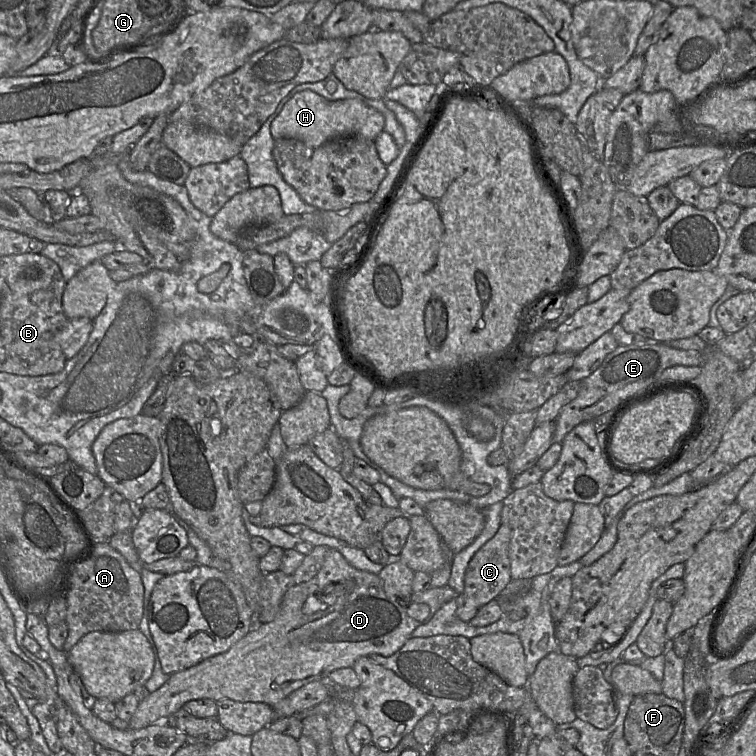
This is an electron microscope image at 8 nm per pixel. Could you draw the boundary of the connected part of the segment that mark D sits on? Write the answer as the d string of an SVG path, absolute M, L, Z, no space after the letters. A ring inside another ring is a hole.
M329 548L318 574L307 582L294 585L285 593L274 620L253 626L228 651L170 675L159 689L139 702L137 710L128 722L128 728L138 730L163 722L191 700L230 699L239 702L261 702L274 707L292 692L312 681L327 683L328 675L334 670L353 668L355 661L360 657L372 654L392 656L412 637L417 627L426 624L444 604L457 596L449 585L418 593L412 592L405 597L388 596L378 575L354 568L337 549ZM310 596L319 596L322 604L320 612L307 615L303 612L303 605Z

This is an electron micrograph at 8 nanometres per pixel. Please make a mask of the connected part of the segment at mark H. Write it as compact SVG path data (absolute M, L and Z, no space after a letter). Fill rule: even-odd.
M304 90L294 94L271 124L273 139L291 138L302 141L311 148L319 147L341 137L362 137L375 140L384 131L385 118L378 110L353 98L330 101L314 91Z

